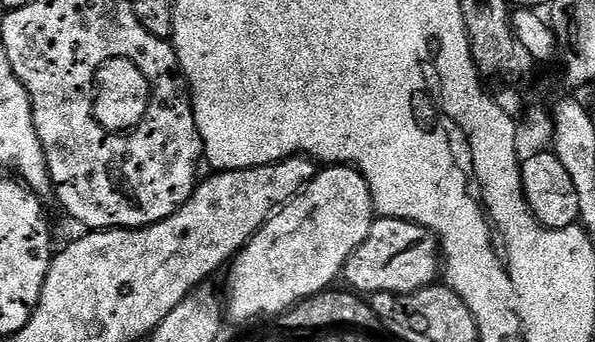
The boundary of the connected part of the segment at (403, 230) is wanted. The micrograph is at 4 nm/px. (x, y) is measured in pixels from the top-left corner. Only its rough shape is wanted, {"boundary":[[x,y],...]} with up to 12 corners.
{"boundary":[[376,219],[343,268],[359,294],[400,296],[441,276],[441,245],[408,220]]}

